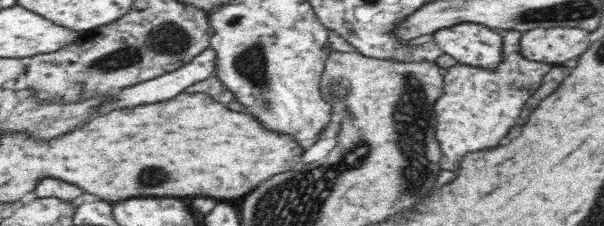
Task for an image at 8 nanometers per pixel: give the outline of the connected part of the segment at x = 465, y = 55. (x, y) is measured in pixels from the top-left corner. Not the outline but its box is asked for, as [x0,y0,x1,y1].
[433,23,502,69]

